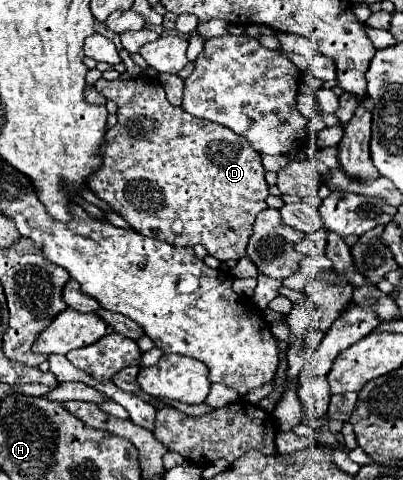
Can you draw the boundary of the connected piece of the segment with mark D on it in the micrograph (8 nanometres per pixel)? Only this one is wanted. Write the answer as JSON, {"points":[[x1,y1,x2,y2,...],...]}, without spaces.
{"points":[[141,76,141,78,137,78,137,82,135,82,135,80,121,80,121,78,119,78,119,80,113,80,113,82,107,82,107,80,101,78,101,80,95,82,95,88,97,88,97,92,103,94,107,100,113,100,113,102,117,104,117,108,119,108,119,110,117,110,119,122,117,122,111,130,107,130,107,134,105,134,105,138,103,138,103,144,99,146,101,166,87,178,89,190,91,190,95,196,99,196,103,202,107,202,133,230,137,230,137,232,141,232,141,234,145,234,145,236,155,236,157,240,169,242,169,244,173,244,173,246,189,246,189,248,193,248,193,246,201,244,201,246,205,246,205,250,207,250,211,256,215,256,215,258,221,260,221,262,231,260,231,258,233,258,233,260,243,258,243,256,245,256,247,238,251,236,253,222,255,222,257,214,267,208,265,198,269,196,269,184,265,182,265,168,263,168,263,164,261,164,261,156,253,150,253,146,251,146,247,140,243,140,241,136,237,136,235,132,231,132,229,128,221,126,221,124,213,124,213,122,209,122,209,120,195,118,195,116,191,116,189,112,185,112,181,106,171,106,169,100,165,98,163,86,161,86,157,80,153,80,153,78]]}

